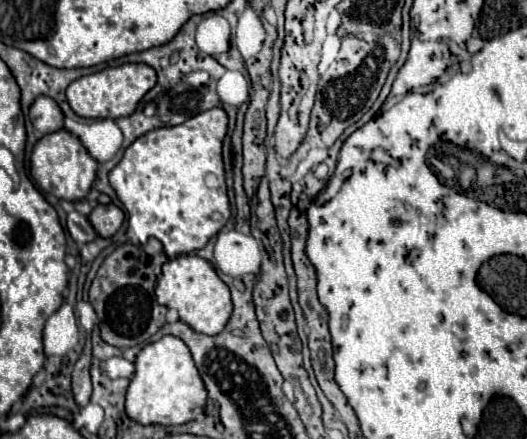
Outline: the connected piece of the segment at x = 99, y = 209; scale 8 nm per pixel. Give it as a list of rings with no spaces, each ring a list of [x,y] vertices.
[[[97,204],[97,206],[93,208],[93,212],[89,214],[89,222],[91,222],[91,226],[95,228],[95,232],[97,232],[99,236],[109,238],[109,236],[113,236],[113,234],[119,230],[119,226],[123,224],[123,212],[121,212],[115,204],[107,204],[107,206]]]

